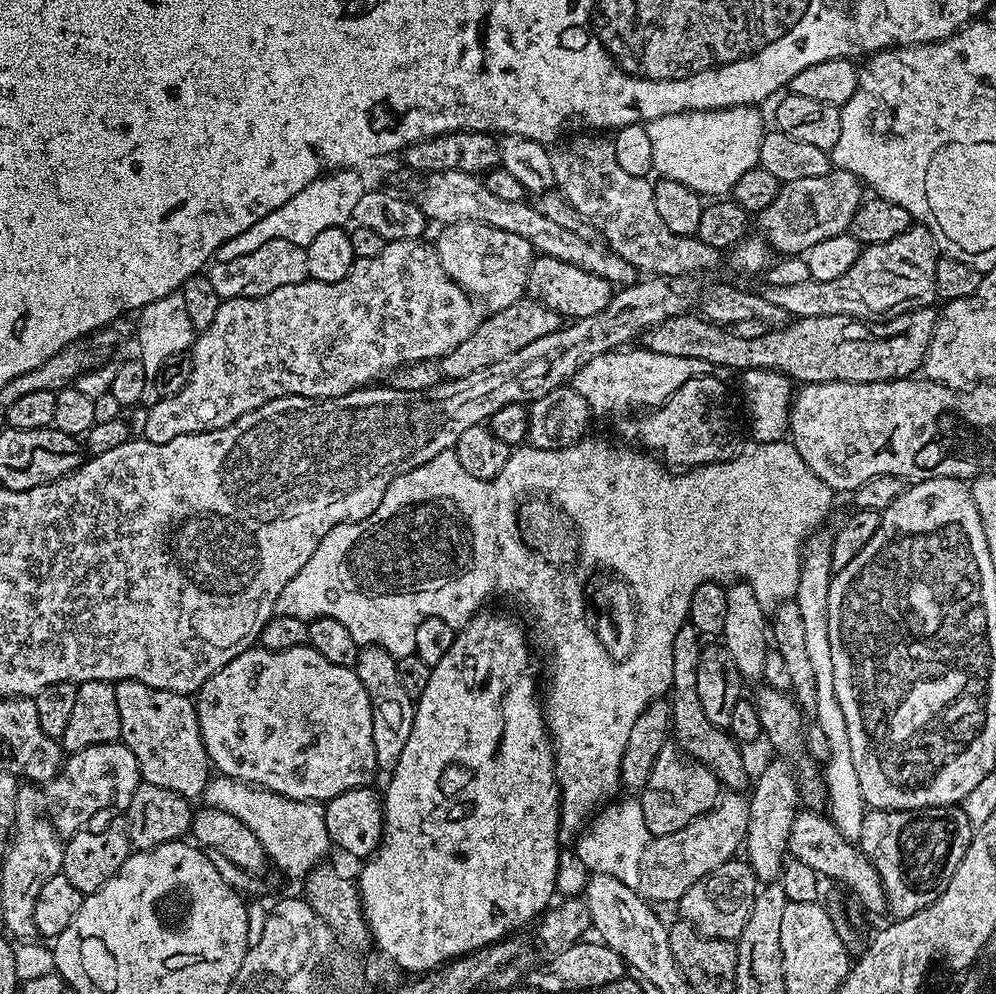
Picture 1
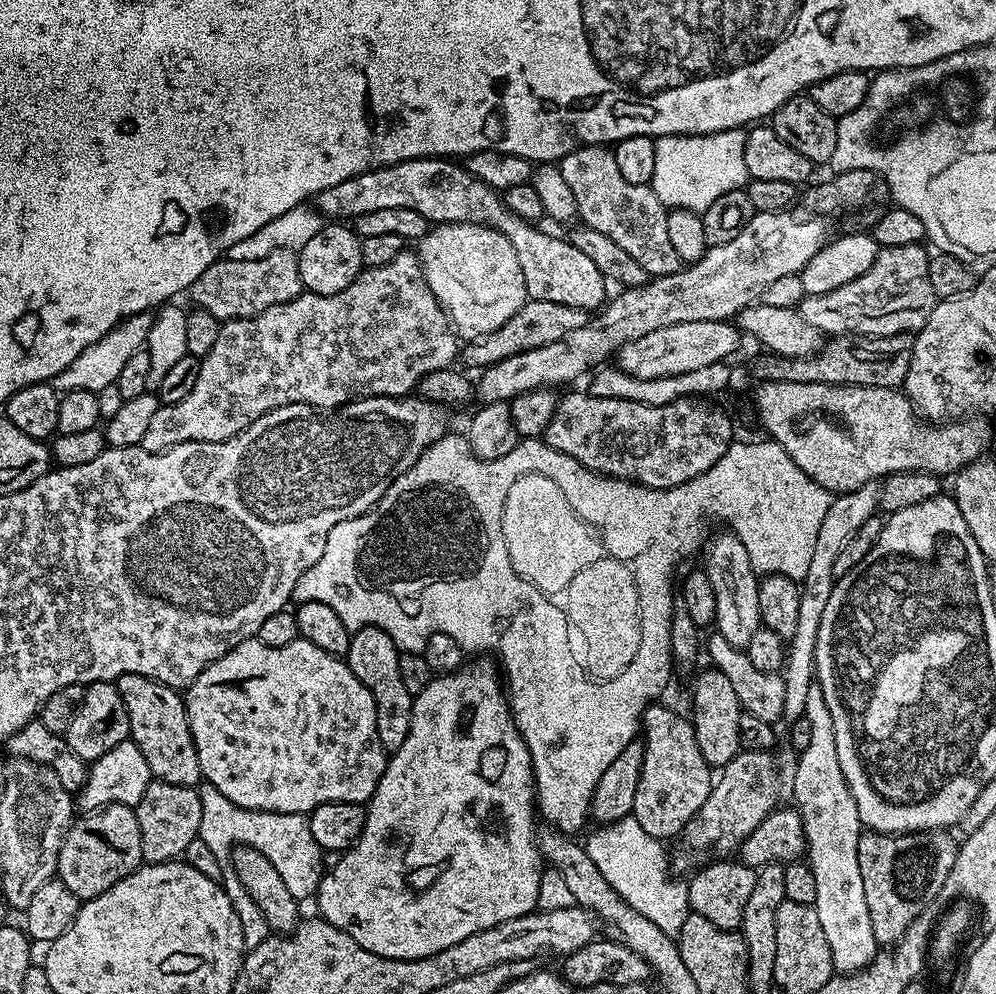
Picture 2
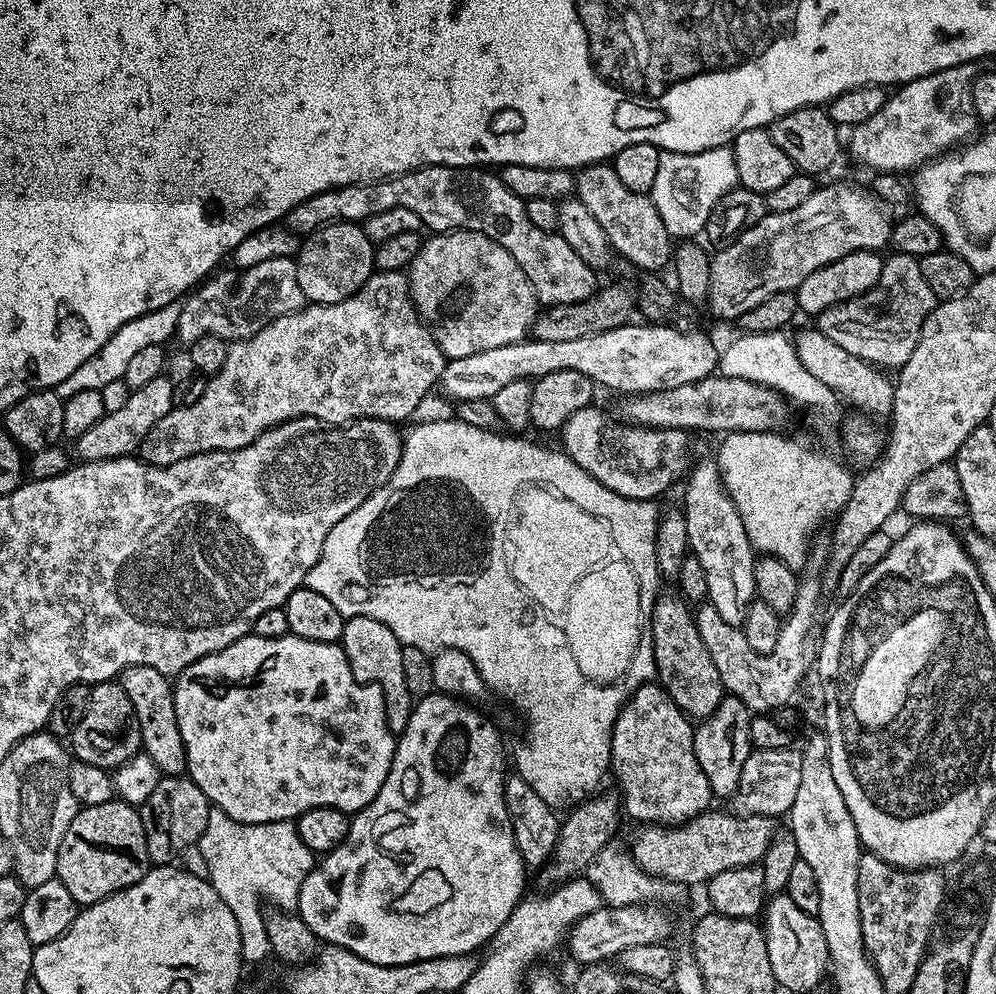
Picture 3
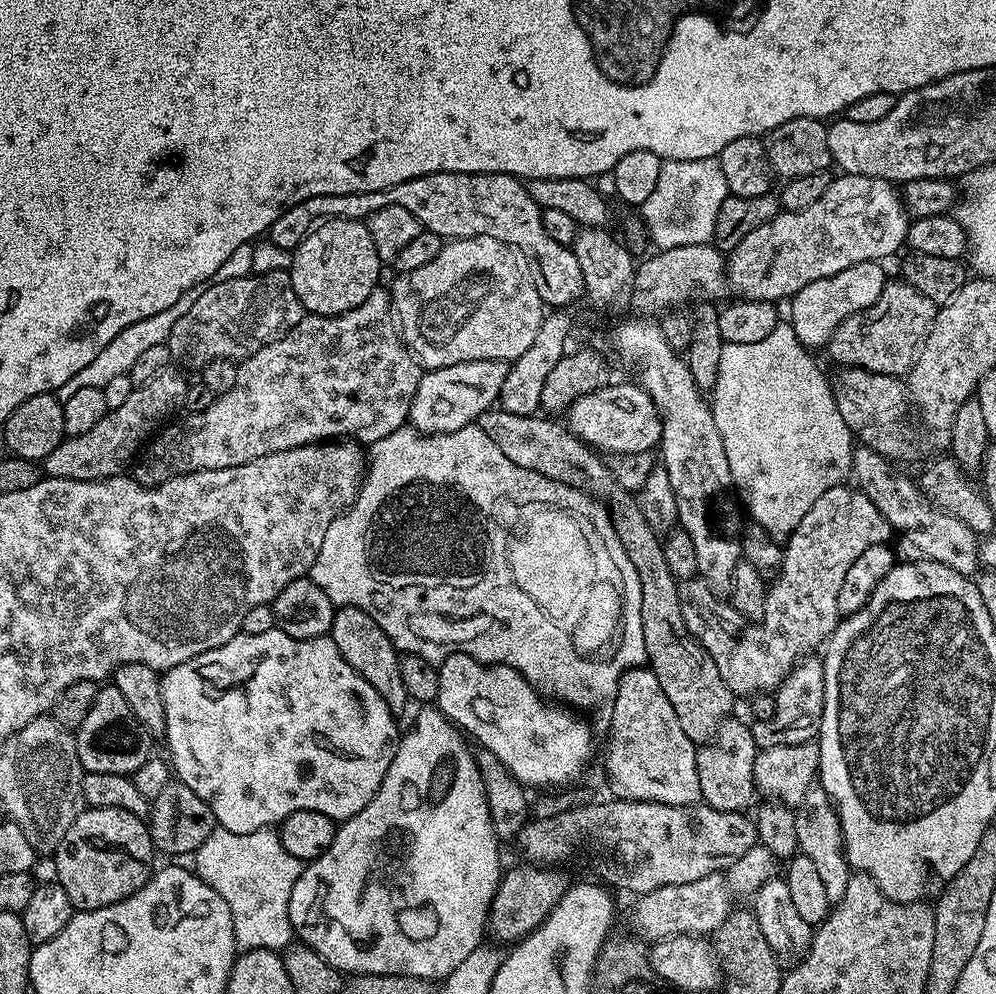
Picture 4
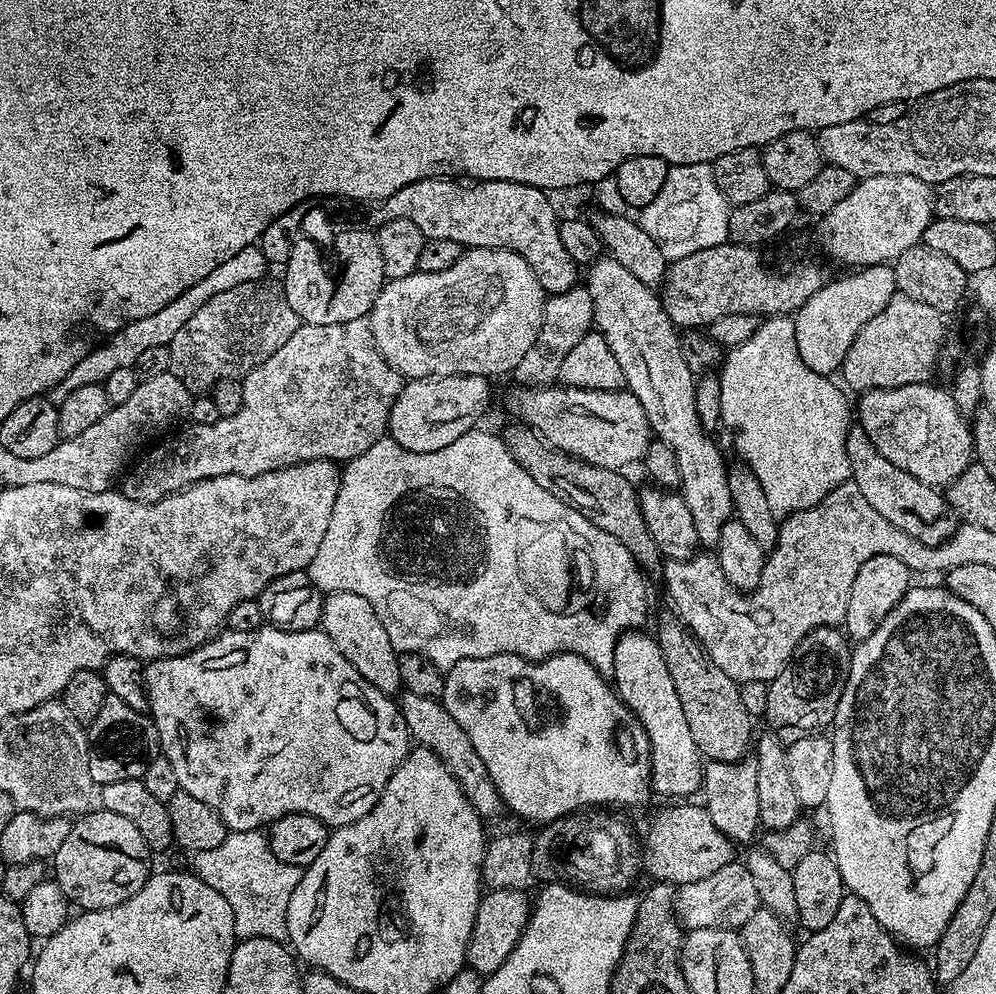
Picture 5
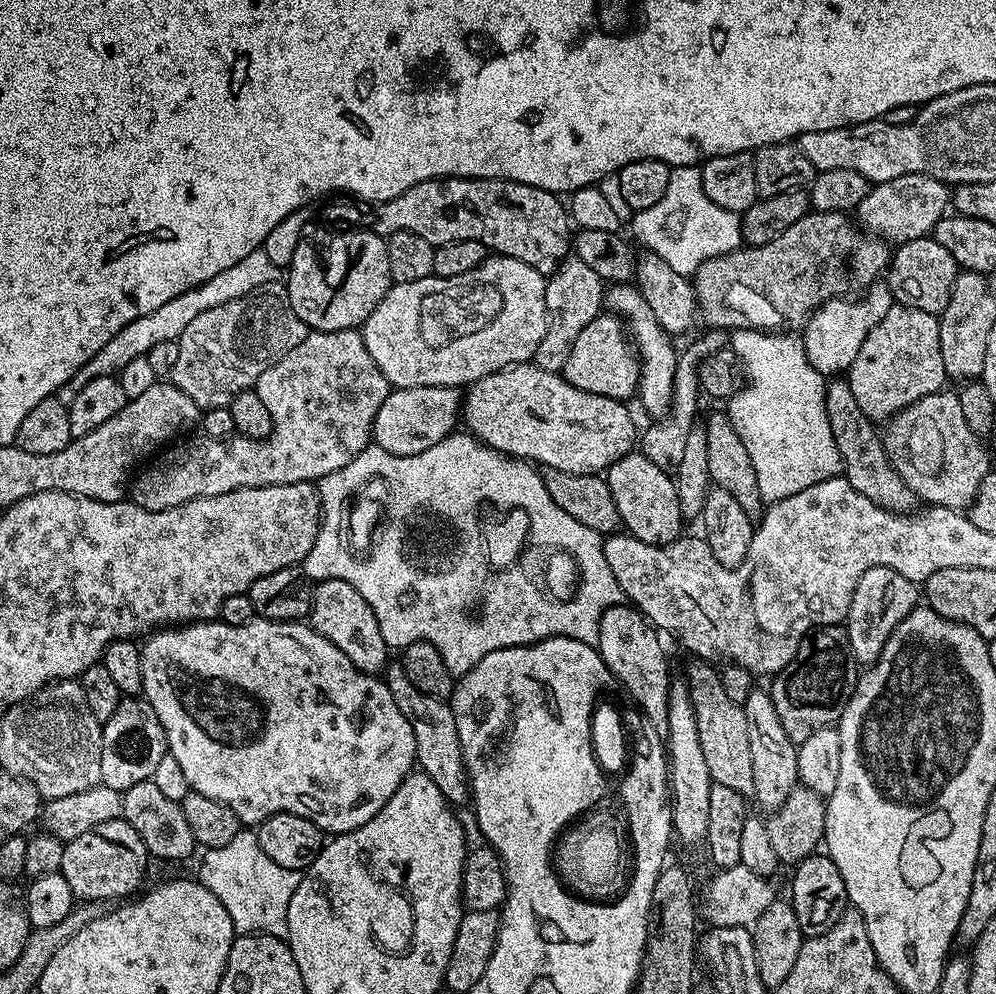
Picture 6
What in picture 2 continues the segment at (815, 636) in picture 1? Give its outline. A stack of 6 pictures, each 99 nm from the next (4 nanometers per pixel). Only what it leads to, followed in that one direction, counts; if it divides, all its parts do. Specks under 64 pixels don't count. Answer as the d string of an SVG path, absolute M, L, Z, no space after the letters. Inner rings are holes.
M814 682L810 686L810 694L806 694L804 715L810 720L810 743L806 750L798 754L791 799L802 818L806 862L814 870L814 882L818 889L814 907L818 914L818 923L826 933L826 942L830 945L833 969L840 974L862 972L878 955L874 926L870 926L870 906L866 906L866 890L862 890L862 870L858 870L858 838L862 825L854 794L850 794L850 786L842 774L842 766L839 765L838 742L834 742L834 718L830 718L830 706L826 706L819 683Z

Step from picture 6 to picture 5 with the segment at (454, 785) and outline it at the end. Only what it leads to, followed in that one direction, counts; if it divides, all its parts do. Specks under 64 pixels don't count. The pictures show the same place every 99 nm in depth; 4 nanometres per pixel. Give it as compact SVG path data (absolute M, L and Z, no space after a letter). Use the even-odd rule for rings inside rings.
M401 691L398 703L411 739L417 745L429 748L448 767L450 774L454 774L462 794L466 794L466 802L474 806L481 820L491 822L499 812L502 812L500 795L485 764L482 763L482 758L478 758L474 746L470 746L470 738L466 738L466 730L462 730L462 726L458 726L454 718L450 718L450 714L444 709L439 699Z

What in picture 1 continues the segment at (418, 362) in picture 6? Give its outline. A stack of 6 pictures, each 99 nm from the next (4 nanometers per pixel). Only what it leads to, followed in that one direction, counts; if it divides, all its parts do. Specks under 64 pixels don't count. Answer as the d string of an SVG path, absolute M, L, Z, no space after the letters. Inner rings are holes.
M478 222L445 224L439 231L440 237L434 240L434 247L442 270L446 270L448 277L485 309L488 307L489 313L525 299L528 271L534 259L534 250L526 238Z

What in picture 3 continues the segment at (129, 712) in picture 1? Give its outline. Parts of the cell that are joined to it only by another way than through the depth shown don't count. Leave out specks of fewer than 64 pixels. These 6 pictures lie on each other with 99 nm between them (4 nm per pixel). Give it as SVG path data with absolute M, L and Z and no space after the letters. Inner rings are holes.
M126 666L119 674L118 683L122 686L122 690L126 690L126 698L130 698L130 706L134 706L144 753L154 758L154 766L158 766L161 774L181 775L187 769L188 763L182 742L182 730L178 730L178 714L174 714L173 681L169 677L158 674L154 666Z

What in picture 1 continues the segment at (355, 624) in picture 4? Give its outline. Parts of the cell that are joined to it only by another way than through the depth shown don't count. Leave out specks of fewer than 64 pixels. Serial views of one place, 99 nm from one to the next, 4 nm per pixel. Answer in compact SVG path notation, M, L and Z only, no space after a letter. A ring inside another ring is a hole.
M365 644L358 654L355 666L356 677L368 692L372 707L372 725L374 726L374 758L376 767L381 773L390 774L398 766L398 758L402 758L402 749L410 739L410 730L414 730L414 714L416 705L402 690L402 682L398 679L397 657L391 656L382 646Z

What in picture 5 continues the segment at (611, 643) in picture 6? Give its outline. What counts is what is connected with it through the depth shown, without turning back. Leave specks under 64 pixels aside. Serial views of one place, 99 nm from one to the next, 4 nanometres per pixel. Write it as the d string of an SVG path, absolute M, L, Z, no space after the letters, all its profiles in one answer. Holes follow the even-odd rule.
M629 630L621 635L616 647L611 649L614 691L620 701L635 716L639 727L648 739L650 784L664 798L692 798L701 791L704 782L702 757L694 738L690 738L690 726L686 726L686 714L682 714L682 702L674 690L666 660L655 639L644 630Z

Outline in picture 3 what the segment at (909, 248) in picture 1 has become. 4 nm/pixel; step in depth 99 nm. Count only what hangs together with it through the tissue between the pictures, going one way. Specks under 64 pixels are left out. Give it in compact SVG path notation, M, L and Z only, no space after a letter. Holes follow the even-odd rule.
M901 252L889 255L882 266L882 278L866 294L855 296L815 317L815 327L842 350L874 364L881 370L899 370L914 354L926 318L937 306L934 290L922 278L919 259Z

